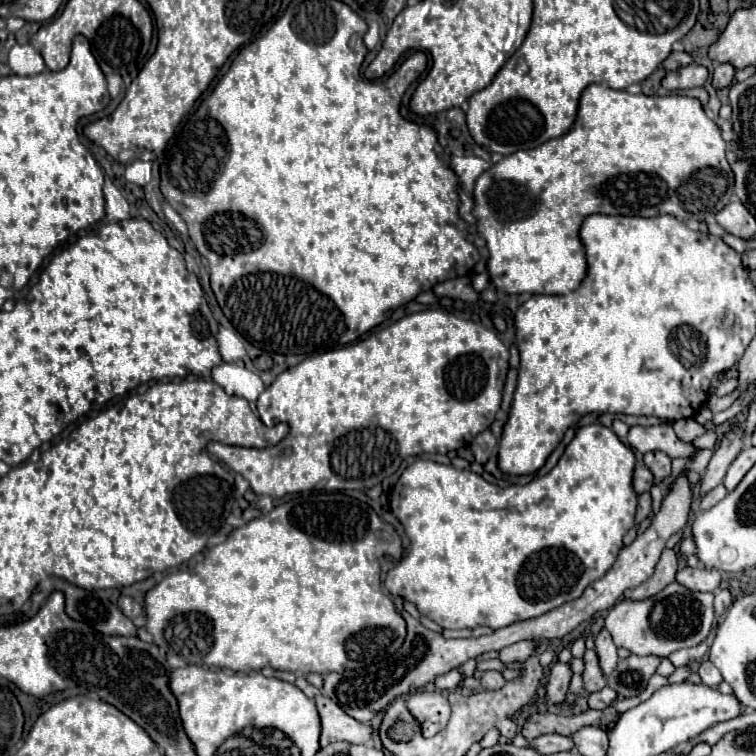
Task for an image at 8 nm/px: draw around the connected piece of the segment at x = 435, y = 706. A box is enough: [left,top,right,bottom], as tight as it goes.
[407,691,451,737]

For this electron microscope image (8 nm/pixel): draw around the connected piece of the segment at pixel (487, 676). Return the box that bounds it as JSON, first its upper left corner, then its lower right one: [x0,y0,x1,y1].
[481,671,505,691]

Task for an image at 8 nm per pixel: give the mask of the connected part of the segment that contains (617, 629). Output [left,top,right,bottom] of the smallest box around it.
[605,583,713,657]

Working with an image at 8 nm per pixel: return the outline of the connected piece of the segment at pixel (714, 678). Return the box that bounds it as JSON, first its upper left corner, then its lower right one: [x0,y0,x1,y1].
[697,661,723,687]

